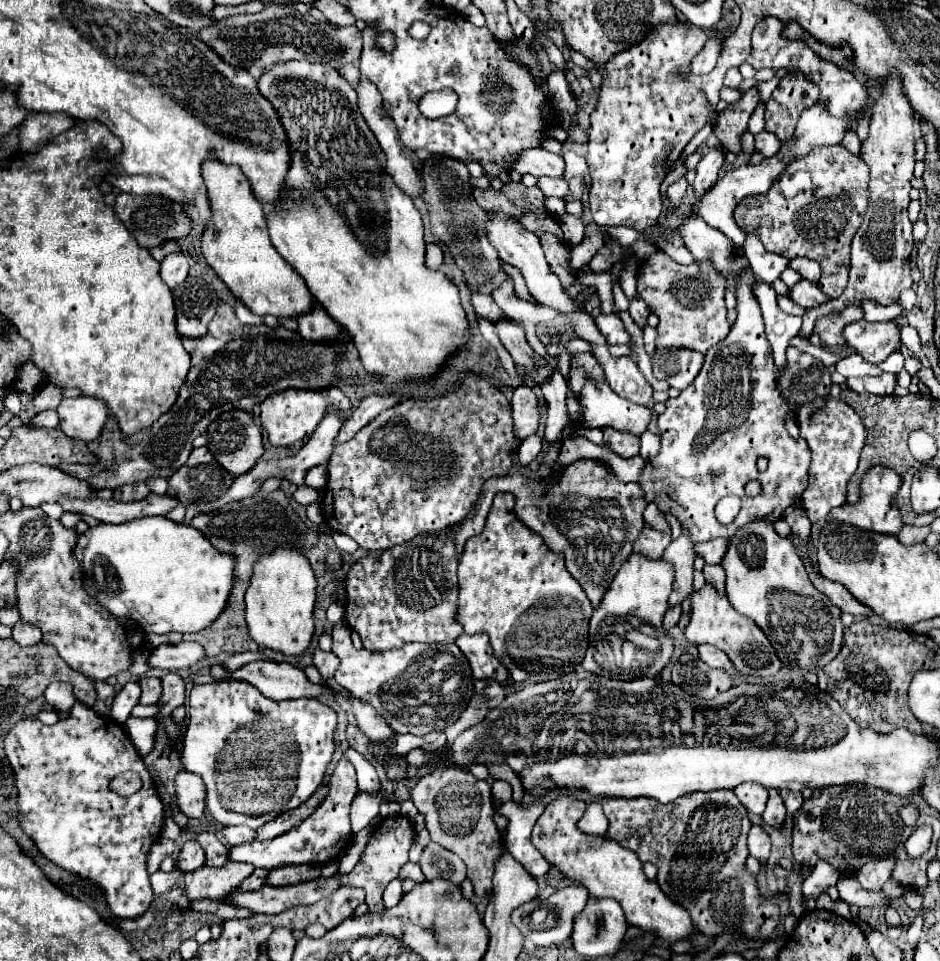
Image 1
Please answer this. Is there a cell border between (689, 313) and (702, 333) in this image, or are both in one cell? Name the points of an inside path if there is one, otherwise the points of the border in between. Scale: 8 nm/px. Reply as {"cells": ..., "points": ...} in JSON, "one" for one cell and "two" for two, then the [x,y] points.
{"cells":"one","points":[[702,326]]}

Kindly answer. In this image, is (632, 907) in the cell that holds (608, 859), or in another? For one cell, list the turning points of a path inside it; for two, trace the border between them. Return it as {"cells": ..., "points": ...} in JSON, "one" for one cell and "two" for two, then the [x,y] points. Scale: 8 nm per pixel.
{"cells":"one","points":[[614,875]]}

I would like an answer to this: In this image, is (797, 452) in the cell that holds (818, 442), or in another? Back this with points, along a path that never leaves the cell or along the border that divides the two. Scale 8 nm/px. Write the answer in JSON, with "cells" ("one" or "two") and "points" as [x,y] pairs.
{"cells":"two","points":[[800,438],[807,442],[808,450],[811,450],[812,453],[811,464],[808,468],[808,485],[805,492],[800,496],[800,504]]}

